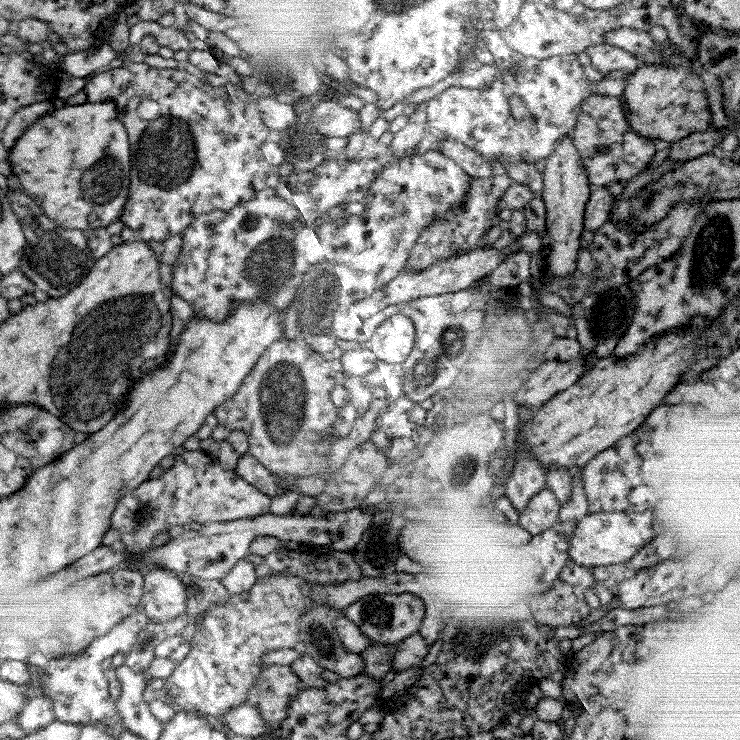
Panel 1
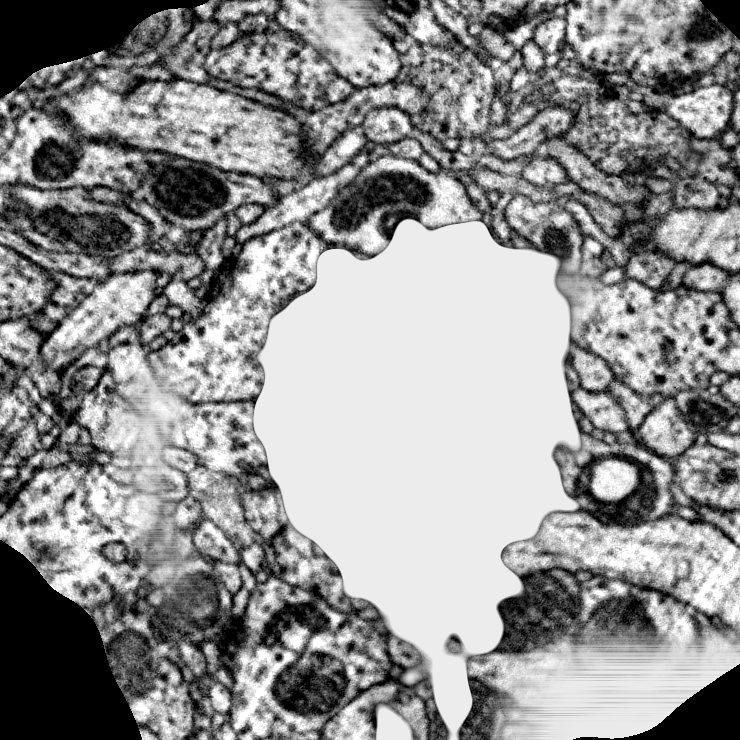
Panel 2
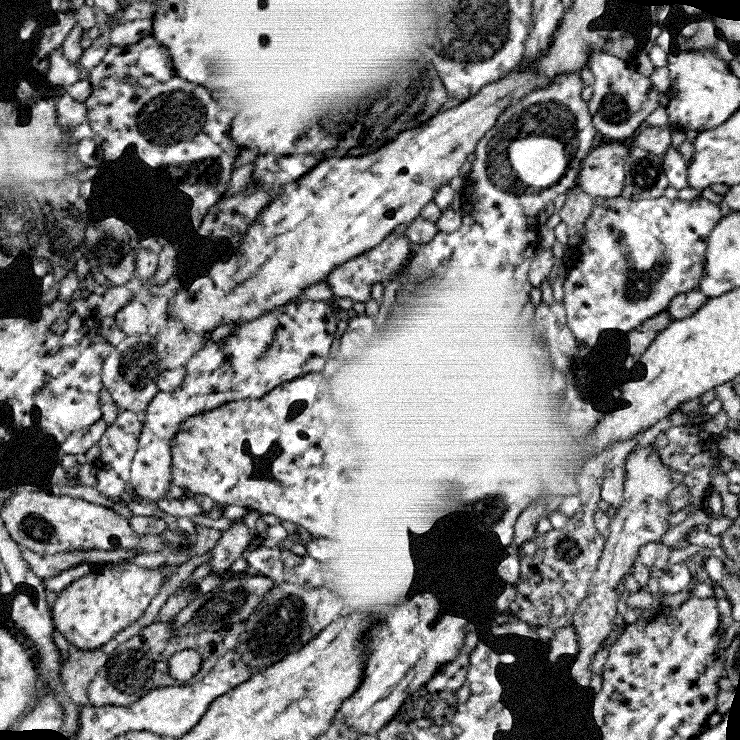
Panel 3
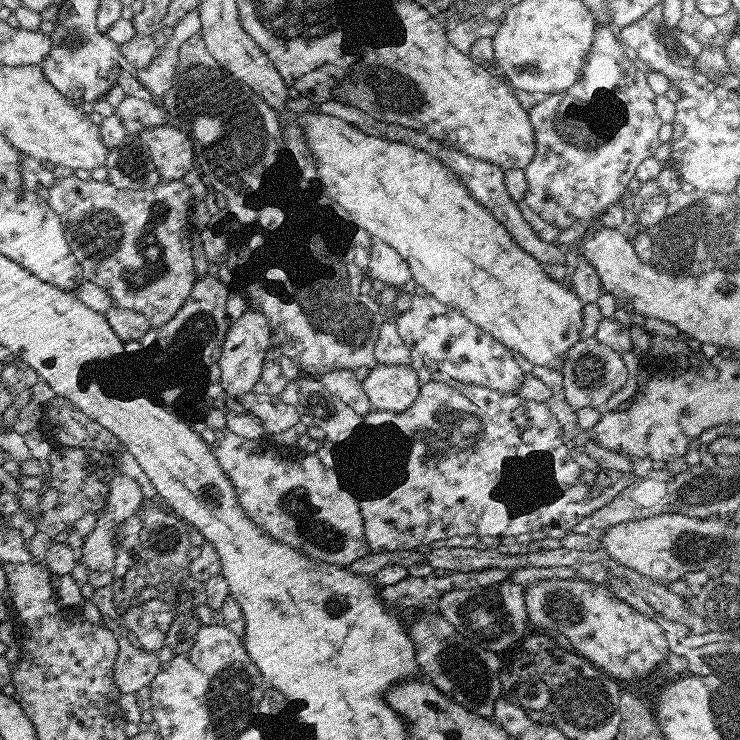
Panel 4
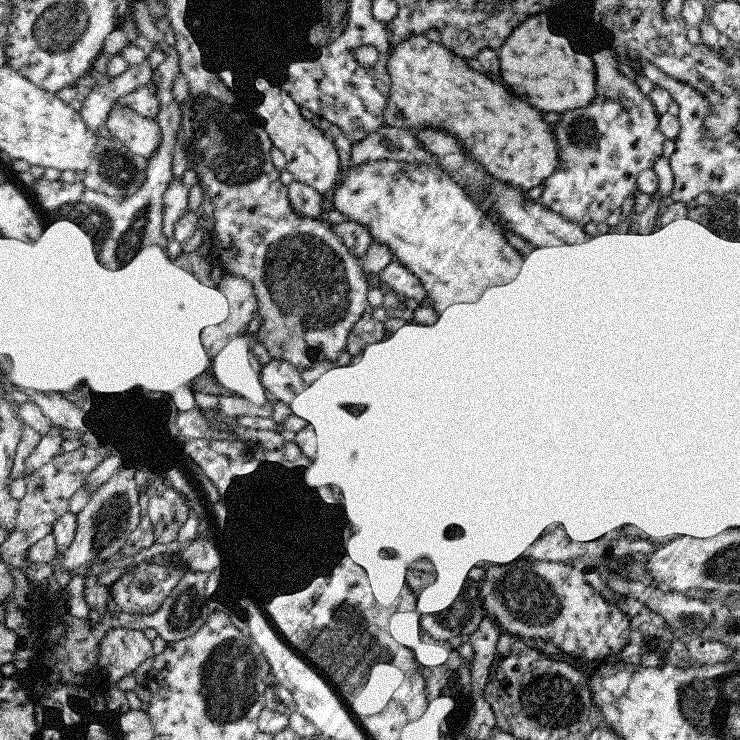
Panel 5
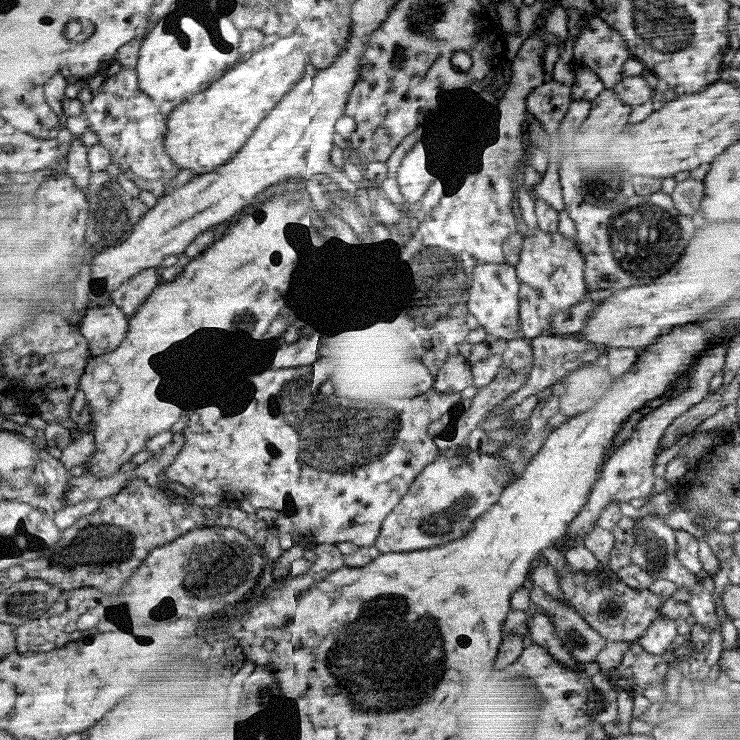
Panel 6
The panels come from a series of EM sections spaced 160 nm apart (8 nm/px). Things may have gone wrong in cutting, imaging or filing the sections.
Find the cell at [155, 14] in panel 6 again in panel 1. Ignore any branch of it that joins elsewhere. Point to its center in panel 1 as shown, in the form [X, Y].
[195, 148]

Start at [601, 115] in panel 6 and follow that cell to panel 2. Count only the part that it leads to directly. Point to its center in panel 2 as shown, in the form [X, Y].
[664, 430]

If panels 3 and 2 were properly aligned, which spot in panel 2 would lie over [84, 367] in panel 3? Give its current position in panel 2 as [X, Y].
[119, 505]

